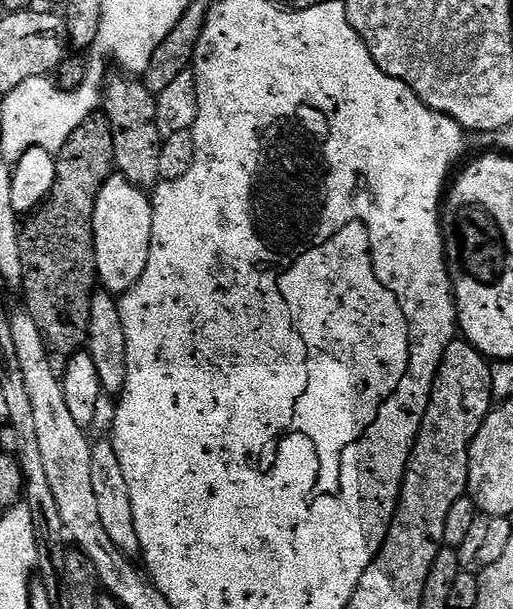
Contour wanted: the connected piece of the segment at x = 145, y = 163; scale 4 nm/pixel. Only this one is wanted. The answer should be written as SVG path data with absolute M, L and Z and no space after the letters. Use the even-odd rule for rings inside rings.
M119 75L104 89L104 113L112 127L114 139L115 172L145 191L160 181L158 155L161 136L156 126L156 94L144 86L143 80Z

